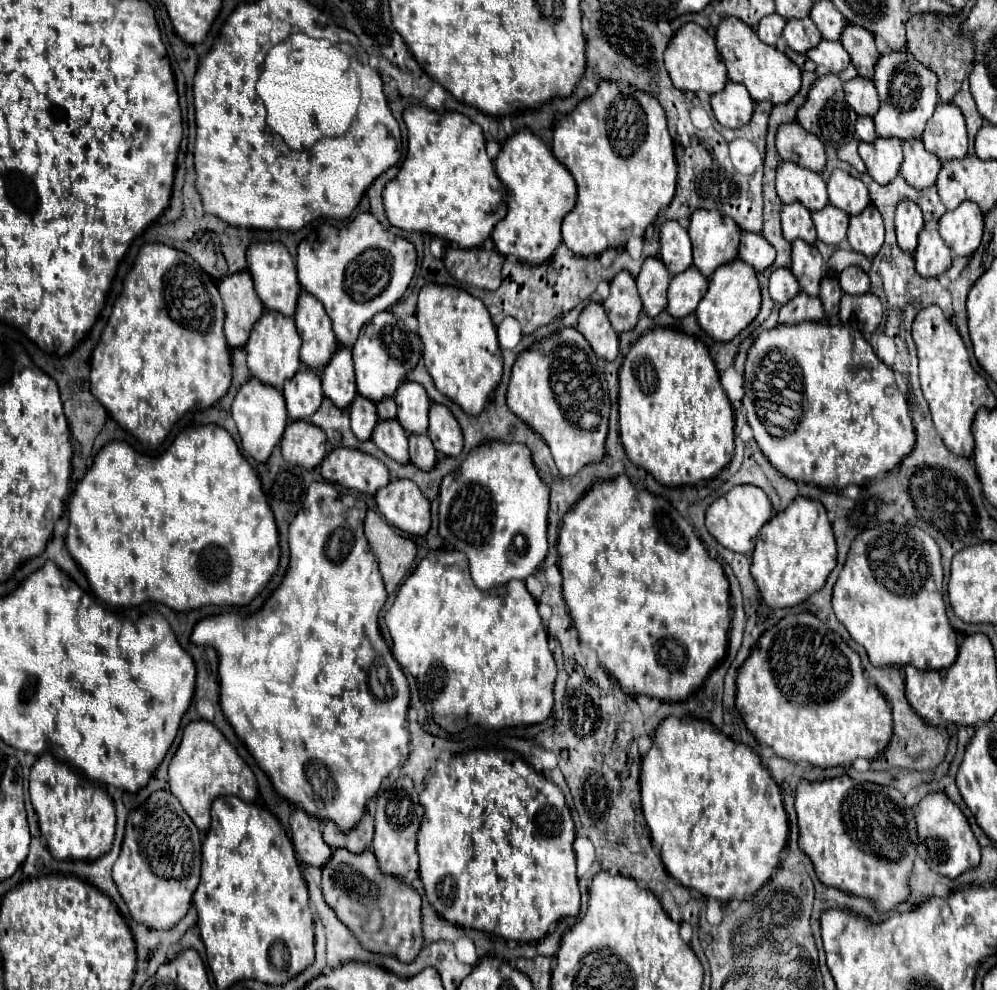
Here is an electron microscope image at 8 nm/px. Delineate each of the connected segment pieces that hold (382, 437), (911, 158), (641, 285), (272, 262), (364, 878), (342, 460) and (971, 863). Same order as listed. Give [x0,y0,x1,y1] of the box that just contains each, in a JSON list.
[[372,421,410,465],[900,139,942,189],[636,257,670,317],[248,243,300,317],[322,851,422,963],[320,449,390,495],[916,793,980,879]]

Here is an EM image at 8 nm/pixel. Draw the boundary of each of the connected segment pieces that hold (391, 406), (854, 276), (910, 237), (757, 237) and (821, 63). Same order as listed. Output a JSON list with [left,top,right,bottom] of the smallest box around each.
[[376,399,396,419],[838,267,870,295],[894,199,924,253],[738,231,776,273],[806,39,850,73]]

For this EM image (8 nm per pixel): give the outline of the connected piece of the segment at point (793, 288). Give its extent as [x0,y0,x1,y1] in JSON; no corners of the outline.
[770,269,800,305]

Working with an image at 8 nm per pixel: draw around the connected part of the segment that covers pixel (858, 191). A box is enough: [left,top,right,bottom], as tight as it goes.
[826,169,870,215]

